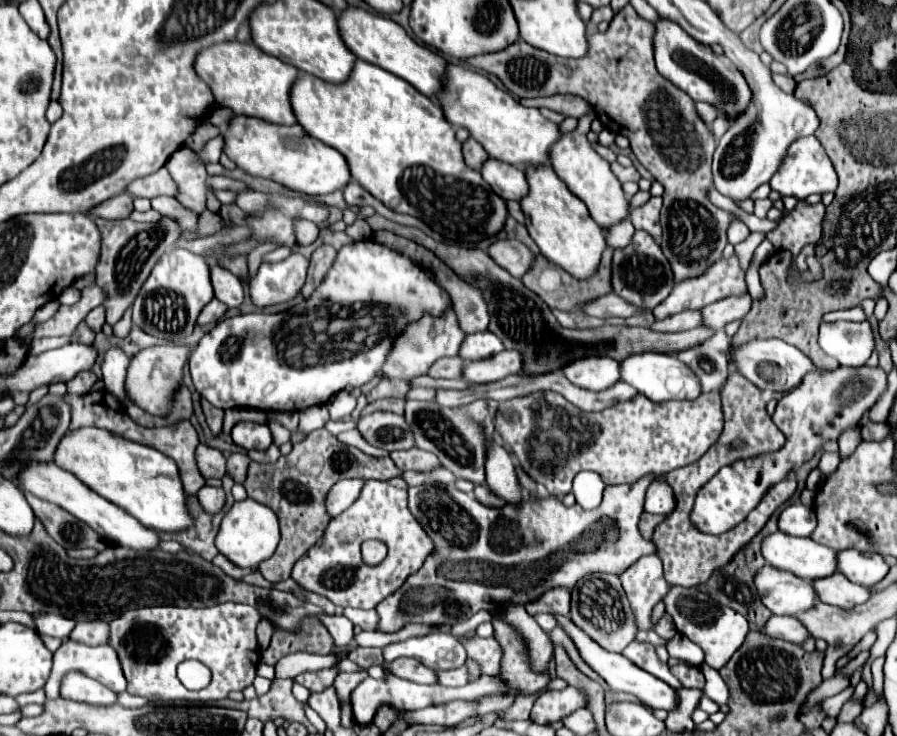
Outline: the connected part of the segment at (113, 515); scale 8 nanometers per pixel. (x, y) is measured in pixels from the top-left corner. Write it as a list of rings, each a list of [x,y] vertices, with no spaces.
[[[42,463],[42,465],[30,465],[26,471],[20,473],[18,483],[34,493],[36,497],[50,501],[66,511],[70,511],[70,515],[78,517],[80,521],[84,521],[88,527],[92,527],[94,531],[98,531],[98,535],[110,543],[110,545],[122,545],[126,549],[158,549],[160,547],[160,535],[156,531],[152,531],[150,527],[144,527],[138,519],[134,519],[130,513],[122,511],[120,507],[112,505],[110,501],[106,501],[104,497],[100,497],[98,493],[94,493],[90,487],[86,487],[78,477],[74,477],[70,471],[64,471],[62,467],[58,467],[56,463]]]

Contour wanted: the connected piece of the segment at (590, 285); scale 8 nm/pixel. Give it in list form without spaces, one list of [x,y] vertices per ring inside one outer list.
[[[608,247],[602,255],[602,263],[600,263],[600,269],[598,273],[588,279],[588,281],[576,281],[572,279],[568,273],[564,273],[562,269],[558,269],[556,265],[552,265],[550,261],[546,261],[542,255],[536,257],[536,263],[534,263],[534,269],[530,273],[526,273],[522,277],[522,283],[532,289],[534,293],[538,293],[538,297],[542,297],[542,301],[546,301],[546,305],[550,305],[550,309],[560,309],[560,311],[572,311],[576,307],[582,307],[598,297],[604,297],[608,293],[612,293],[612,285],[610,285],[610,277],[612,277],[612,249]]]

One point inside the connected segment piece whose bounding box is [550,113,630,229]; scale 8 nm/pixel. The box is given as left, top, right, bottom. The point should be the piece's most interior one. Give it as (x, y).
(588, 176)

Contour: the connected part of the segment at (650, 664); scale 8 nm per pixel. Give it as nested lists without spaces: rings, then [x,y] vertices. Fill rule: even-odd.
[[[632,641],[622,653],[626,658],[628,658],[632,663],[642,667],[644,671],[652,673],[654,677],[662,679],[664,683],[668,683],[670,687],[674,689],[680,689],[682,683],[678,681],[678,677],[674,677],[674,673],[670,673],[670,667],[668,663],[662,663],[654,651],[654,645],[650,643],[636,643]]]

